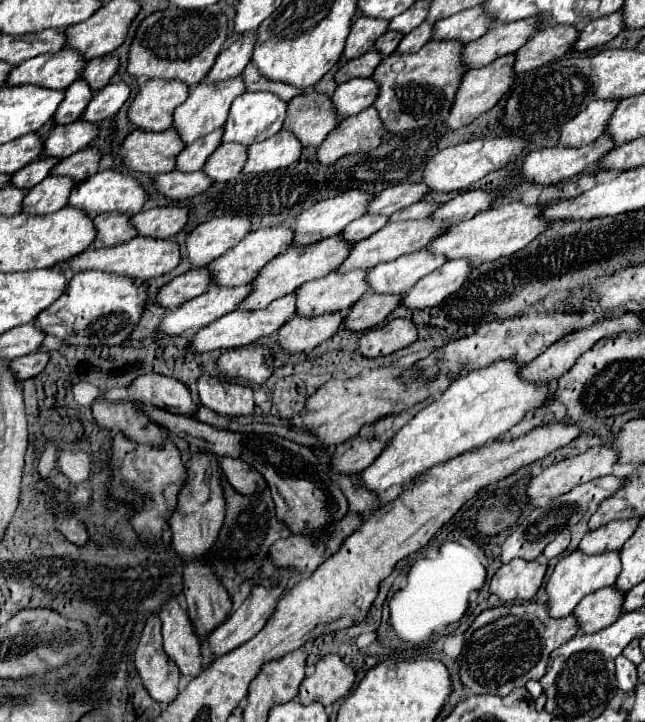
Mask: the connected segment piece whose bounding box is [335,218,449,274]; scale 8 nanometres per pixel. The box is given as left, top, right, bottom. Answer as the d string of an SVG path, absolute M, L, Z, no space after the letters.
M407 220L407 222L393 222L393 224L387 224L383 226L379 232L375 232L373 236L353 244L349 256L343 260L343 264L337 266L337 274L343 272L353 272L353 270L369 270L377 264L383 264L383 262L391 262L391 260L397 260L399 256L405 256L405 254L411 254L415 250L421 250L425 248L425 244L437 236L439 232L443 232L449 224L429 224L429 220Z

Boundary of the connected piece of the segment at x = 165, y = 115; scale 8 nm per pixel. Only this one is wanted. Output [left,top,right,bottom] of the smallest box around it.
[127,80,187,132]

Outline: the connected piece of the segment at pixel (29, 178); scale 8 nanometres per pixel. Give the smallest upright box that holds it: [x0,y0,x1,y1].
[9,158,57,188]

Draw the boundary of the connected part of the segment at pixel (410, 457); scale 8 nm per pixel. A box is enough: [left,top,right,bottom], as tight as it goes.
[359,360,549,494]

